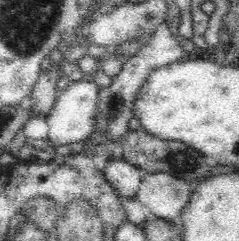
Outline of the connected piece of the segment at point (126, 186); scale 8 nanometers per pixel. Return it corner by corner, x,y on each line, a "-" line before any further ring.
111,160
104,168
104,177
119,198
135,198
139,190
143,172
125,160

